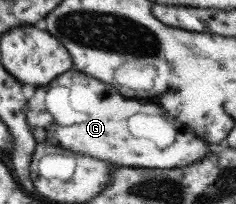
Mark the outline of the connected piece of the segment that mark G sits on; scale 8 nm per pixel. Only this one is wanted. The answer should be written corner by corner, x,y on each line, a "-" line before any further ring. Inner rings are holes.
71,69
54,77
45,86
36,86
26,101
25,121
36,142
63,147
89,155
101,161
109,161
123,167
157,167
171,169
189,165
208,154
208,144
163,111
159,115
157,105
143,105
121,97
115,85
97,81
80,71
-
145,123
145,133
143,133

